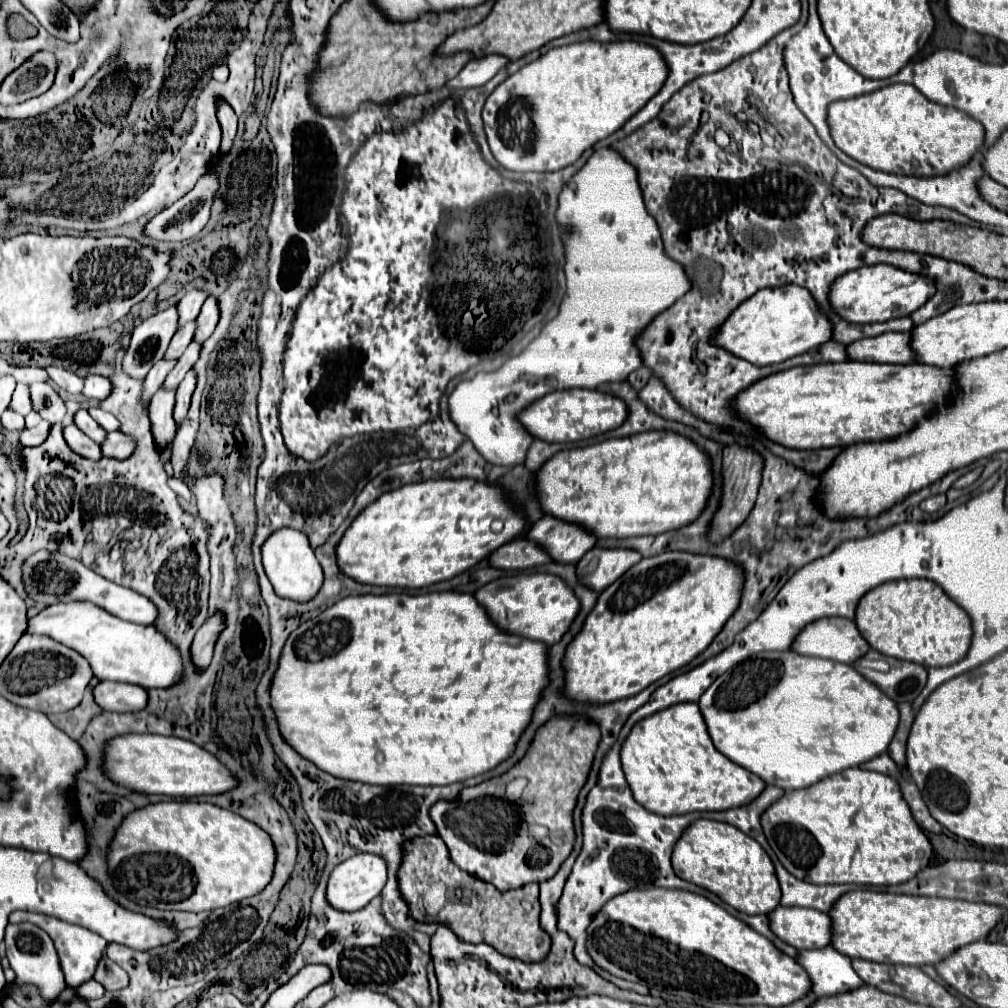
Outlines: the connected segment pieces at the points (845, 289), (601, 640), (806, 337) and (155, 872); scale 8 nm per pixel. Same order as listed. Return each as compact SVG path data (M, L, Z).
M871 265L837 277L833 281L833 287L829 289L829 305L847 323L859 323L859 325L883 323L895 317L911 315L933 293L935 293L933 281L925 279L923 275L907 273L893 265Z
M667 551L657 557L641 559L613 585L599 593L595 607L587 615L581 631L565 647L563 655L563 695L569 701L587 705L605 705L627 699L665 677L667 673L691 663L701 649L723 629L725 621L733 615L741 597L743 575L741 569L727 559Z
M783 285L761 289L749 301L743 301L709 341L753 365L773 365L807 353L829 339L831 323L819 313L811 293L799 285Z
M161 801L131 811L117 827L107 849L107 869L113 885L135 905L161 911L213 911L257 895L273 875L275 847L255 823L209 803Z

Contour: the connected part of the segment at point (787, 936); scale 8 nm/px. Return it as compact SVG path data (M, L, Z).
M779 905L769 913L769 929L799 951L831 943L831 919L817 909Z

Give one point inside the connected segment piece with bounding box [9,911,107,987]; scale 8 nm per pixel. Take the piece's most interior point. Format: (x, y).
(79, 949)

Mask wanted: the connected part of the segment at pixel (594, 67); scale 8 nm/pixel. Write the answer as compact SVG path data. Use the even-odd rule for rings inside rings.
M583 41L583 43L573 43L567 47L557 47L547 51L545 55L541 55L537 61L527 63L525 67L521 67L517 73L513 73L511 77L507 77L485 101L483 107L483 125L485 125L485 135L487 135L487 143L489 149L493 153L493 157L497 159L497 163L509 171L535 171L535 173L543 173L543 171L559 171L567 165L573 165L581 153L589 147L593 147L597 141L609 137L613 131L617 131L621 125L625 125L625 121L629 121L629 117L633 117L665 83L667 77L667 65L661 57L661 53L657 53L657 49L645 45L645 43L637 43L637 41L617 41L617 43L599 43L599 41Z

